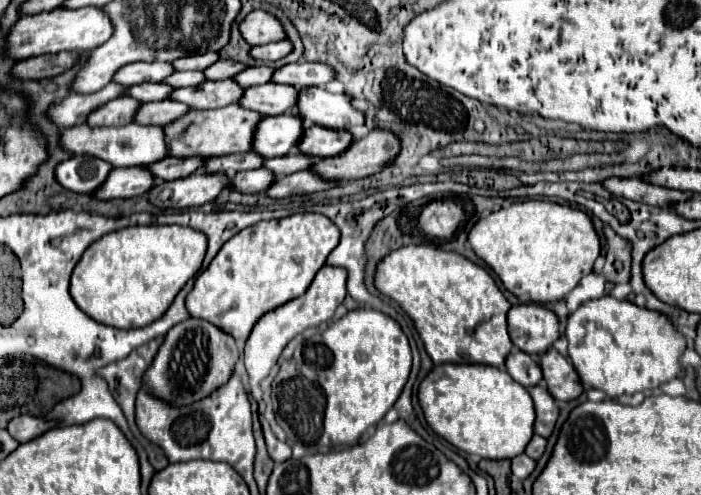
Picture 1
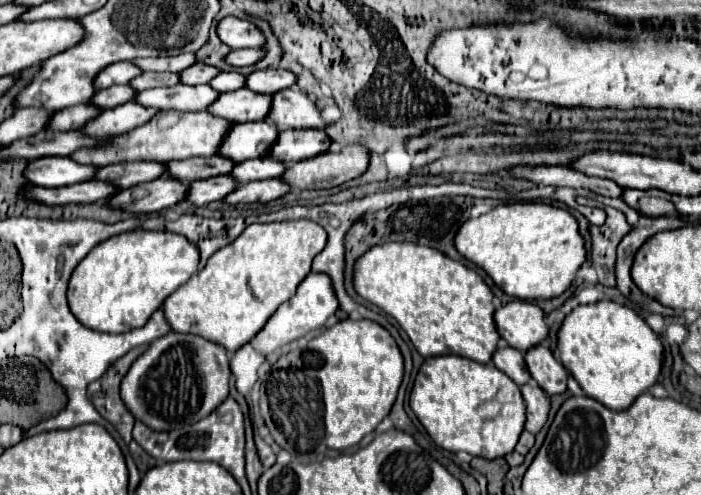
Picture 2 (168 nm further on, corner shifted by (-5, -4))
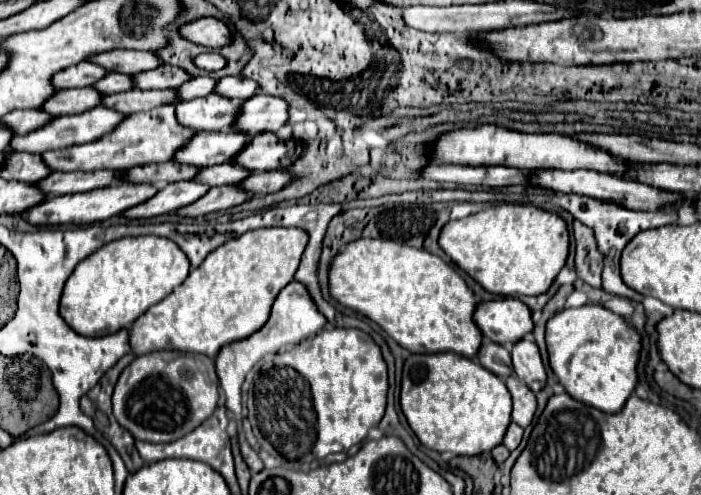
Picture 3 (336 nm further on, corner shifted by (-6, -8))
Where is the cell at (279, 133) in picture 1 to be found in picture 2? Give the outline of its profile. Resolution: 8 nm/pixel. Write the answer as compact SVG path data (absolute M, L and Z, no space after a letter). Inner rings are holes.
M258 120L250 124L232 124L218 146L218 156L224 156L232 162L264 158L266 148L274 144L278 130L268 120Z

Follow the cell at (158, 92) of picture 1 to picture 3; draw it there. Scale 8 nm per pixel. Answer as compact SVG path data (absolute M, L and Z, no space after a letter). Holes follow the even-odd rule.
M75 88L75 90L59 90L51 100L45 102L43 110L53 116L65 116L65 114L81 114L89 108L99 106L99 100L103 100L105 94L95 92L95 88Z

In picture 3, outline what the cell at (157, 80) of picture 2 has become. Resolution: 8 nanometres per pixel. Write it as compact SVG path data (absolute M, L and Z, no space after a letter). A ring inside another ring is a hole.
M111 72L103 80L99 80L93 88L97 88L103 94L115 94L115 92L127 92L127 90L135 88L135 84L133 84L131 76L119 74L119 72Z

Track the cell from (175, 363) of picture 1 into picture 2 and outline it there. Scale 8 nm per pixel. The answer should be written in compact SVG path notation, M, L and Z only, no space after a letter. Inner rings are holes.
M168 332L154 340L122 378L120 398L128 412L156 432L176 430L206 418L228 396L230 366L224 348L200 336L178 336Z

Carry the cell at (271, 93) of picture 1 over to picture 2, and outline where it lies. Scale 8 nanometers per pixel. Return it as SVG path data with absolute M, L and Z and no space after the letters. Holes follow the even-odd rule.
M240 88L234 92L220 94L216 102L212 102L206 108L206 112L224 118L228 122L252 122L252 120L264 120L268 108L270 108L270 96L262 96L246 88Z

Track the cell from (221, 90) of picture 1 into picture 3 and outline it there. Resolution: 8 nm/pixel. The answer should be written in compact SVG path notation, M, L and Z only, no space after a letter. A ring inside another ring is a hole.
M131 90L131 92L119 92L109 94L103 98L103 106L113 108L123 114L135 114L135 112L147 112L151 108L179 104L177 90Z

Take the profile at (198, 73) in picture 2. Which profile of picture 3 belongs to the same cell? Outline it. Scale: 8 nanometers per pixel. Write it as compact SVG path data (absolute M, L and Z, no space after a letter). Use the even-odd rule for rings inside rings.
M159 66L155 70L149 72L141 72L135 74L135 88L141 90L151 90L151 88L179 88L179 84L183 84L185 80L191 80L193 76L189 72L185 72L179 66Z

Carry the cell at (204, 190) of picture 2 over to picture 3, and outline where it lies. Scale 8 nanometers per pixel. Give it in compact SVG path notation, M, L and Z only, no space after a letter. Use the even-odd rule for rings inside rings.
M199 182L167 184L151 200L127 210L125 216L129 216L129 218L153 218L159 214L175 212L175 210L185 208L187 204L193 204L195 200L203 198L207 192L209 192L207 184L199 184Z

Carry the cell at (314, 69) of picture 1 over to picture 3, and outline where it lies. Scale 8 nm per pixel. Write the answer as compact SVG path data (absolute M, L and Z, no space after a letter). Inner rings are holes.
M229 76L229 78L221 78L217 82L215 92L221 96L227 96L231 100L249 100L251 96L255 96L255 92L259 90L259 84L255 80L243 78L243 76Z

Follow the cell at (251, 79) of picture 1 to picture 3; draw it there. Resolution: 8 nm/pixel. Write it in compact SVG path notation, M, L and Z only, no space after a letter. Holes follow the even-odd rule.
M203 76L203 78L193 78L187 84L183 84L179 88L179 96L181 100L193 100L193 98L209 96L213 90L215 90L215 80L209 76Z

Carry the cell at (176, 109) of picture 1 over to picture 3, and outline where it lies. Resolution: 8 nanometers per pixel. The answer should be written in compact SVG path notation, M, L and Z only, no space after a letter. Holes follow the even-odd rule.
M91 108L89 112L75 114L75 116L59 116L45 128L39 128L35 132L29 132L27 136L13 136L11 148L17 152L31 152L31 154L43 154L47 150L59 150L59 148L69 148L75 144L87 144L91 140L99 140L99 136L105 136L115 128L115 124L123 122L123 114L111 110L111 108Z

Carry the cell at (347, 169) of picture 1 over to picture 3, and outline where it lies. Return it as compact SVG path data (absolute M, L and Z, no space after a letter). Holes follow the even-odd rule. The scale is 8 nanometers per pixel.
M275 170L275 172L253 172L249 178L241 182L241 186L249 194L271 194L283 190L287 184L291 184L295 176L291 176L289 170Z

